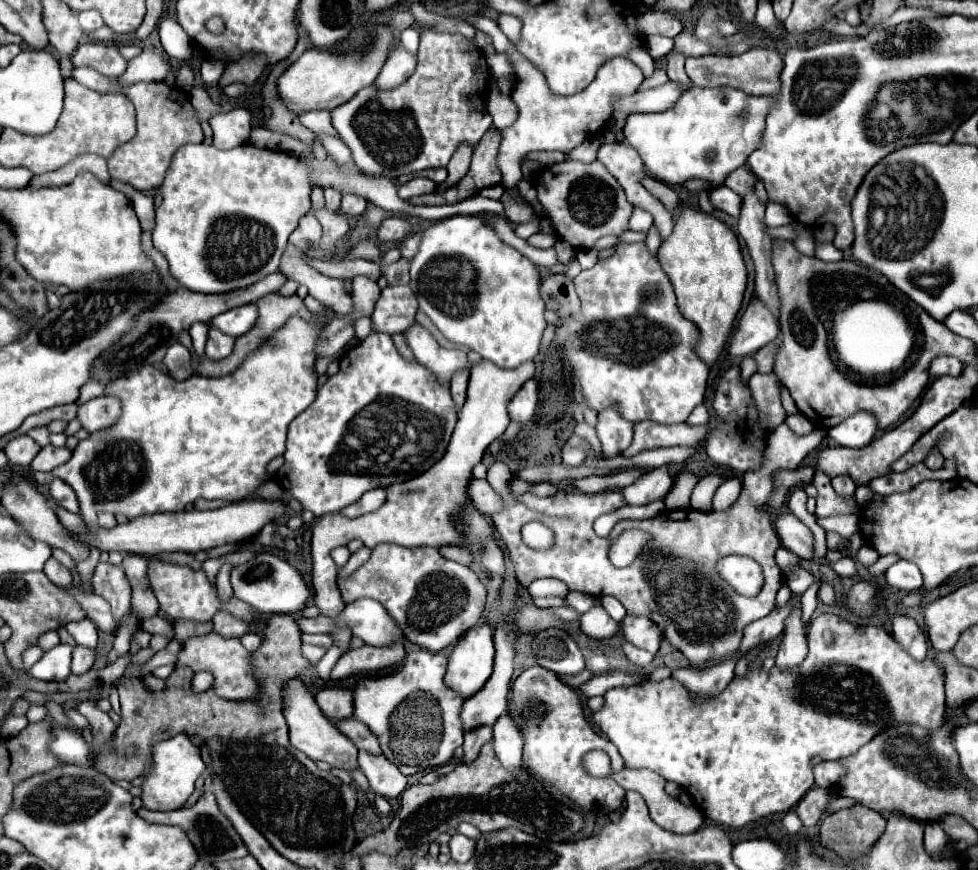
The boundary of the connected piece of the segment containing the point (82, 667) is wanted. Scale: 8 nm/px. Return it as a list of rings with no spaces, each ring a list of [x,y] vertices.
[[[77,646],[73,650],[73,664],[71,664],[71,672],[73,674],[85,674],[87,670],[91,670],[95,662],[95,650],[85,648],[85,646]]]

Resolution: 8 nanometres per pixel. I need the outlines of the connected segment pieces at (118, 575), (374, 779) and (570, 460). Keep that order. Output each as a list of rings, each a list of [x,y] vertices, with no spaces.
[[[99,564],[93,574],[93,592],[103,596],[111,608],[117,620],[127,612],[127,606],[131,606],[131,586],[121,566],[113,564]]]
[[[361,750],[359,768],[367,776],[369,786],[375,794],[381,794],[385,798],[397,798],[399,794],[405,792],[407,778],[385,756],[373,756],[373,754],[367,754]]]
[[[563,448],[563,462],[569,466],[579,466],[583,462],[583,448]]]

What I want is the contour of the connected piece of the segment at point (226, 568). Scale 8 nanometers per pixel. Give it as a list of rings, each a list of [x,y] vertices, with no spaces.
[[[225,562],[225,564],[221,566],[221,570],[219,570],[219,574],[217,574],[215,586],[217,586],[219,598],[223,598],[223,600],[227,600],[227,598],[233,596],[233,590],[231,590],[231,584],[229,584],[229,572],[231,572],[231,568],[233,568],[233,564]]]

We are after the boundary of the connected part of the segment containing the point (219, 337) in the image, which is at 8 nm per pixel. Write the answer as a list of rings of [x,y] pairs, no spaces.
[[[209,328],[209,338],[207,338],[207,346],[205,346],[205,354],[211,358],[211,360],[221,360],[221,358],[227,358],[227,354],[231,354],[235,346],[235,338],[215,330],[215,328]]]

